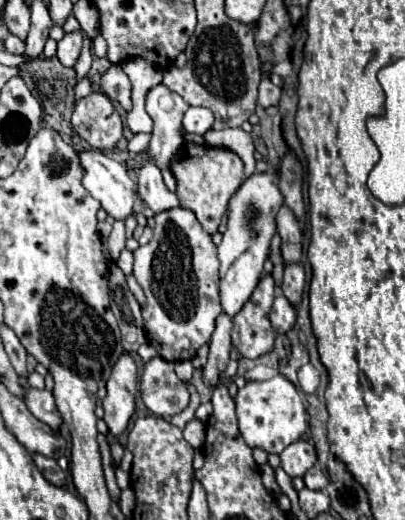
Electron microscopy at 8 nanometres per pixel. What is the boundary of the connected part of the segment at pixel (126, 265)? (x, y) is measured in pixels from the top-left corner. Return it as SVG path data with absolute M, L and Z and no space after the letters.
M123 249L117 263L126 275L133 273L133 262L133 254L129 250Z

